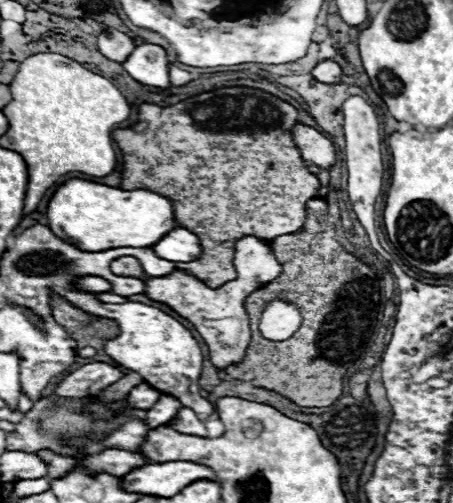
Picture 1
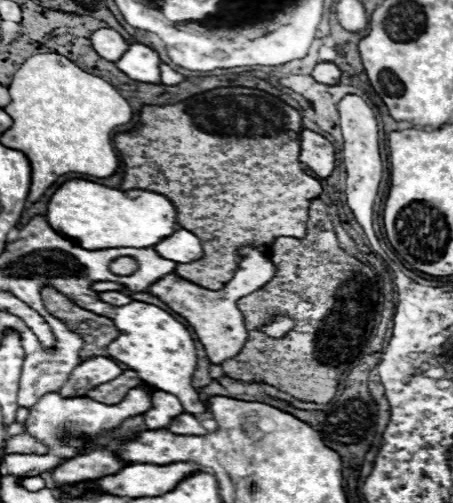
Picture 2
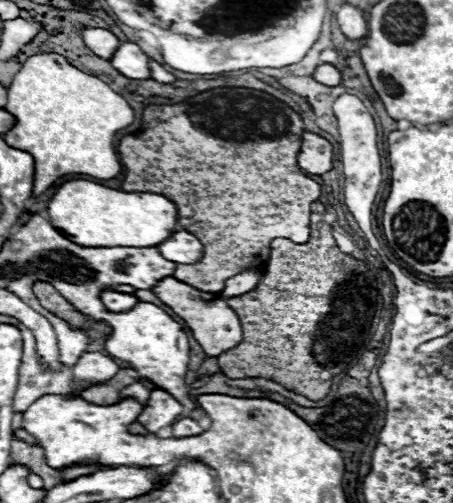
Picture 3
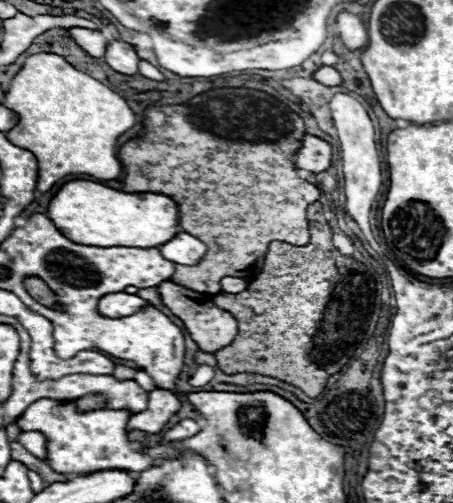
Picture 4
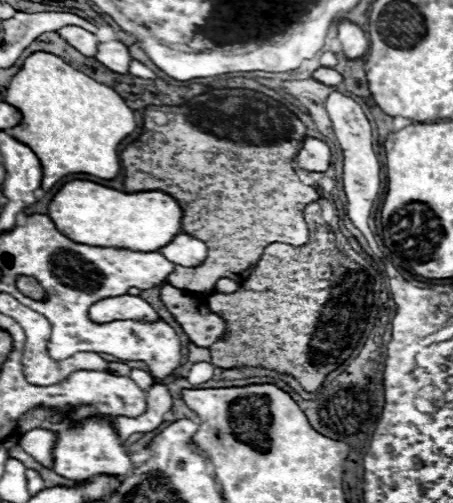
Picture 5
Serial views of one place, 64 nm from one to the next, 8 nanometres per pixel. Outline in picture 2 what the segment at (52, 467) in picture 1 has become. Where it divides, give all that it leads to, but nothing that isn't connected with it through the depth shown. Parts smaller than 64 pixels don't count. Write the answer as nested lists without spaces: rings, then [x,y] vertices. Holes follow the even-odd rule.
[[[102,448],[64,460],[52,470],[52,480],[58,484],[96,480],[120,472],[124,466],[128,466],[128,462],[122,462],[110,448]]]

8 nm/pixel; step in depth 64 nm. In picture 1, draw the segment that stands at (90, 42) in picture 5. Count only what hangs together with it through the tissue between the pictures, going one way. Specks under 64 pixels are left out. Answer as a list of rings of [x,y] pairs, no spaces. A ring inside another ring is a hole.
[[[104,30],[98,36],[98,50],[106,56],[112,58],[114,62],[124,62],[132,52],[134,52],[136,44],[130,36],[126,36],[124,32],[118,30]]]

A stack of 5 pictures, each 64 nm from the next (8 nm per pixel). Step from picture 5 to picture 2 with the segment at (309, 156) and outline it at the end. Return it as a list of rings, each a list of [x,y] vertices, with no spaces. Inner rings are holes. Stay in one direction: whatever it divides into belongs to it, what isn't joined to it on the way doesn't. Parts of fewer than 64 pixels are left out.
[[[308,128],[300,130],[300,160],[318,174],[318,178],[328,178],[334,170],[334,146],[330,140],[312,132]]]

